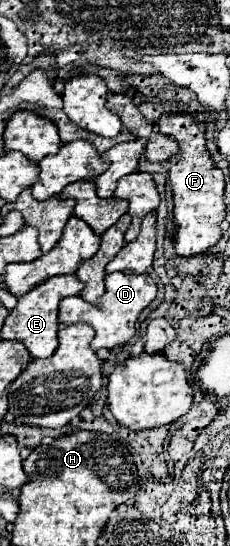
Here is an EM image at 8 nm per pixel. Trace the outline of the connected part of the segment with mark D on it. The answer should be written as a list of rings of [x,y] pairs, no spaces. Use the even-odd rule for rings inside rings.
[[[113,272],[105,278],[105,294],[101,296],[99,304],[89,304],[79,296],[69,296],[61,300],[59,306],[59,322],[61,324],[75,324],[75,322],[87,322],[95,328],[93,338],[93,350],[99,348],[115,348],[127,344],[135,336],[135,322],[143,308],[151,304],[151,300],[157,294],[157,286],[149,274],[125,274],[125,272]]]

